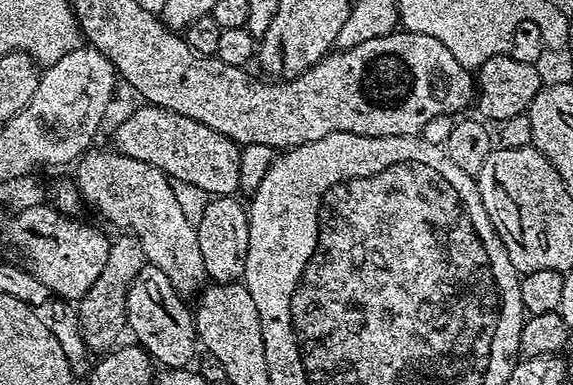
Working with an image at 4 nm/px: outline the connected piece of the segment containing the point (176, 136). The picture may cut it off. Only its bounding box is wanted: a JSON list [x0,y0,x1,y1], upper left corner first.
[113,104,241,196]

